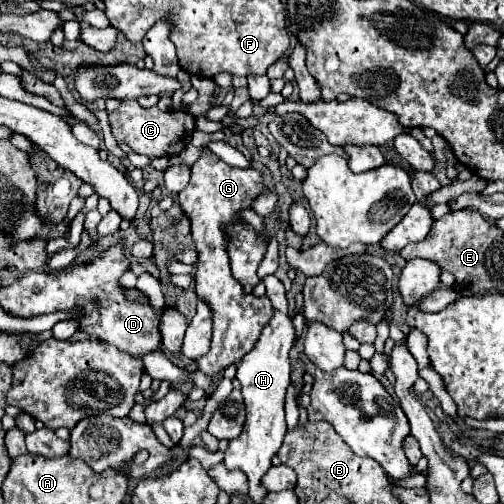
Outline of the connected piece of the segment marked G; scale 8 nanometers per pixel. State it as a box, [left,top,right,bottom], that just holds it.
[179,150,273,378]

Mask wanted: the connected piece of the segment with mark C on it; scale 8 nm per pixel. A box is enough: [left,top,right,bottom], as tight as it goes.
[109,100,195,158]

